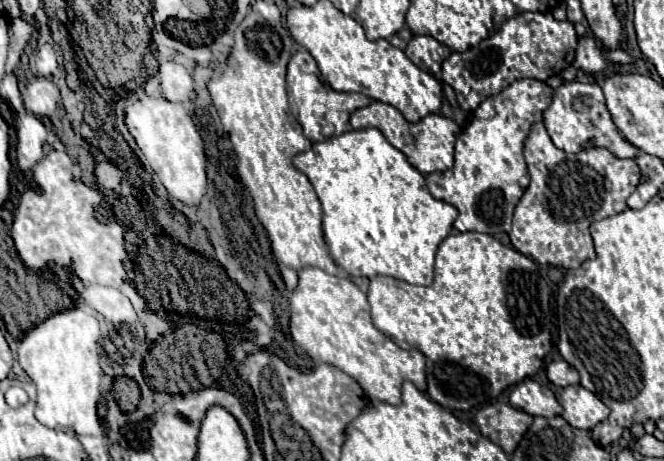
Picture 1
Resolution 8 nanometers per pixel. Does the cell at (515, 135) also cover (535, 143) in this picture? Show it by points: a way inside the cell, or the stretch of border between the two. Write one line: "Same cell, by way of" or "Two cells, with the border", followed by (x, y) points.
Two cells, with the border (513, 220), (516, 204), (524, 195), (530, 183), (530, 175), (523, 153), (524, 142), (528, 137), (530, 128), (536, 122), (543, 121)

